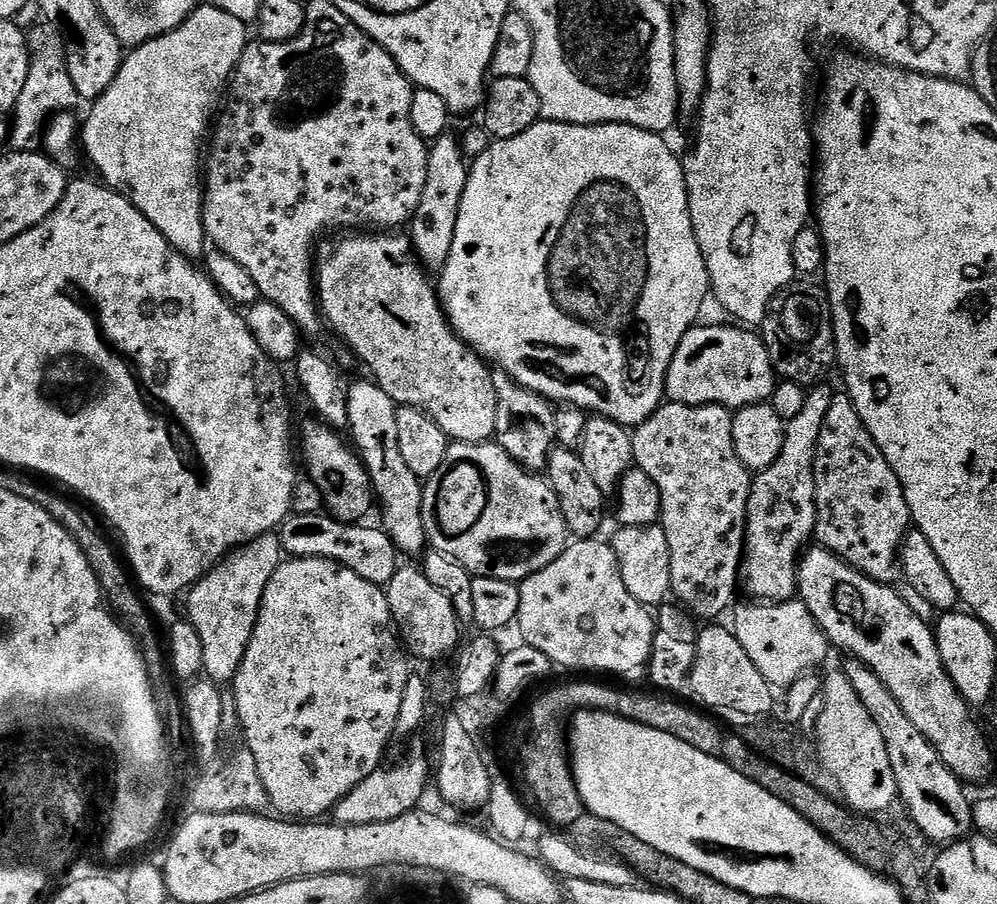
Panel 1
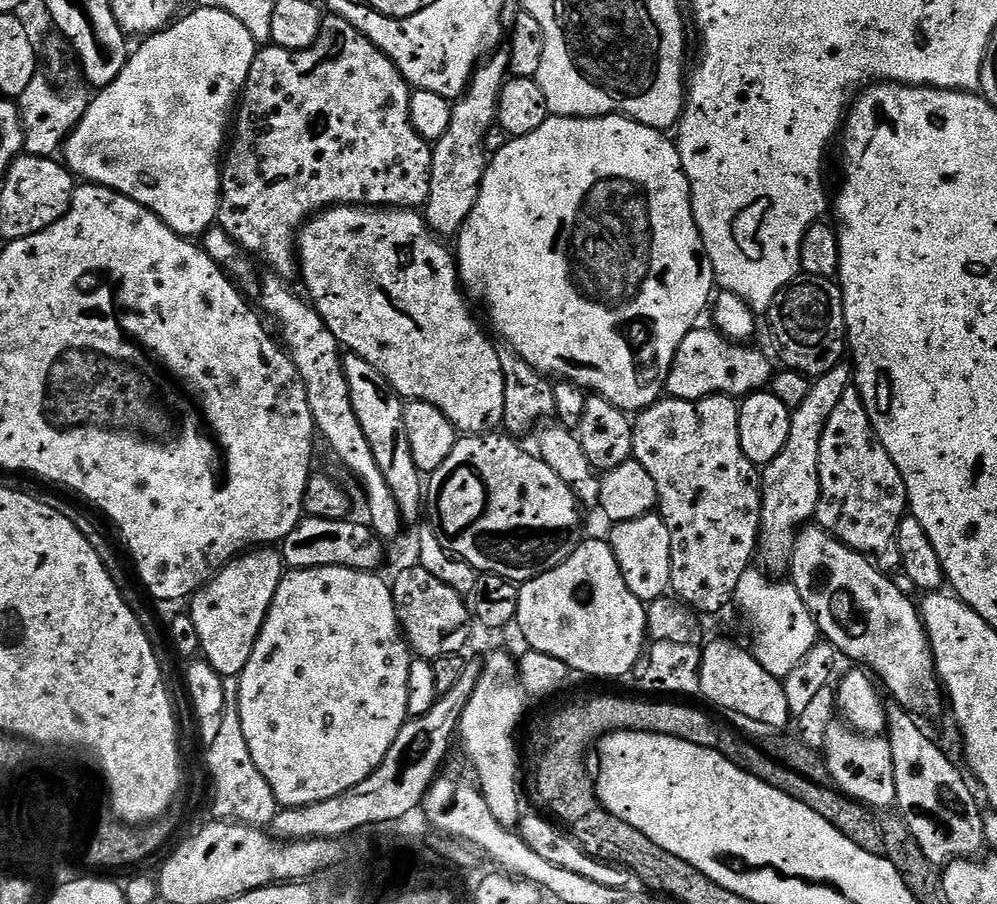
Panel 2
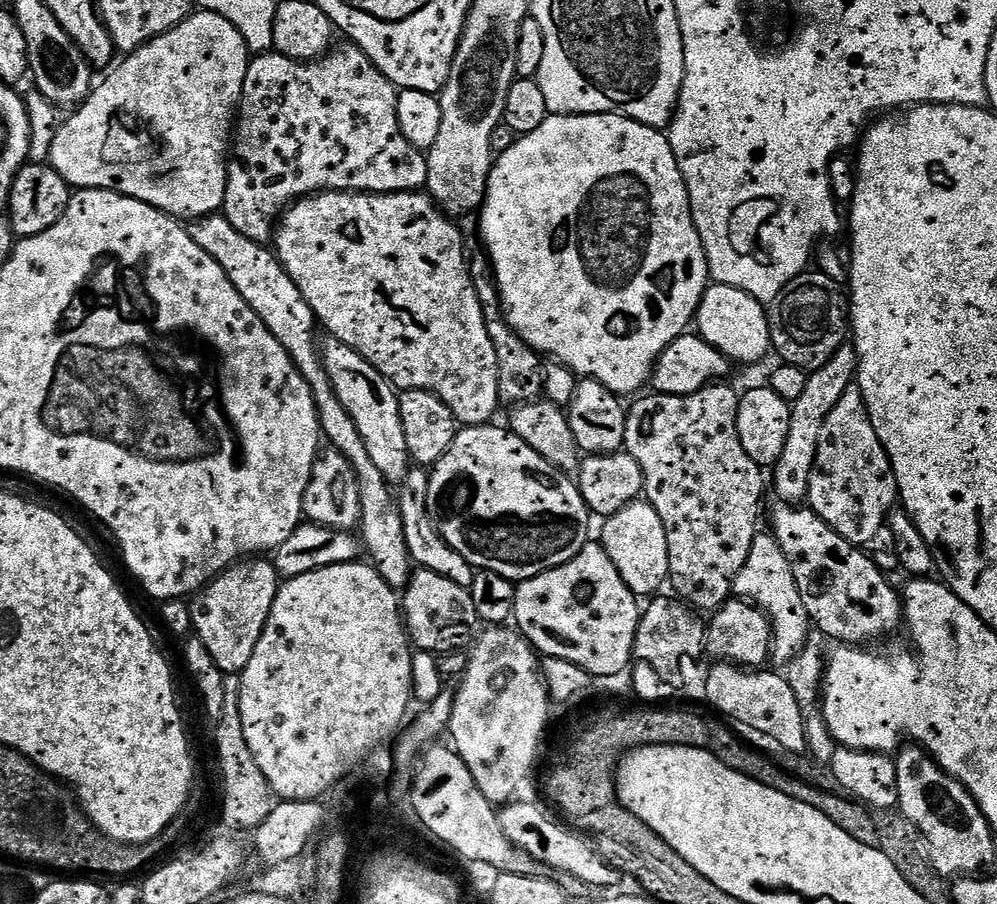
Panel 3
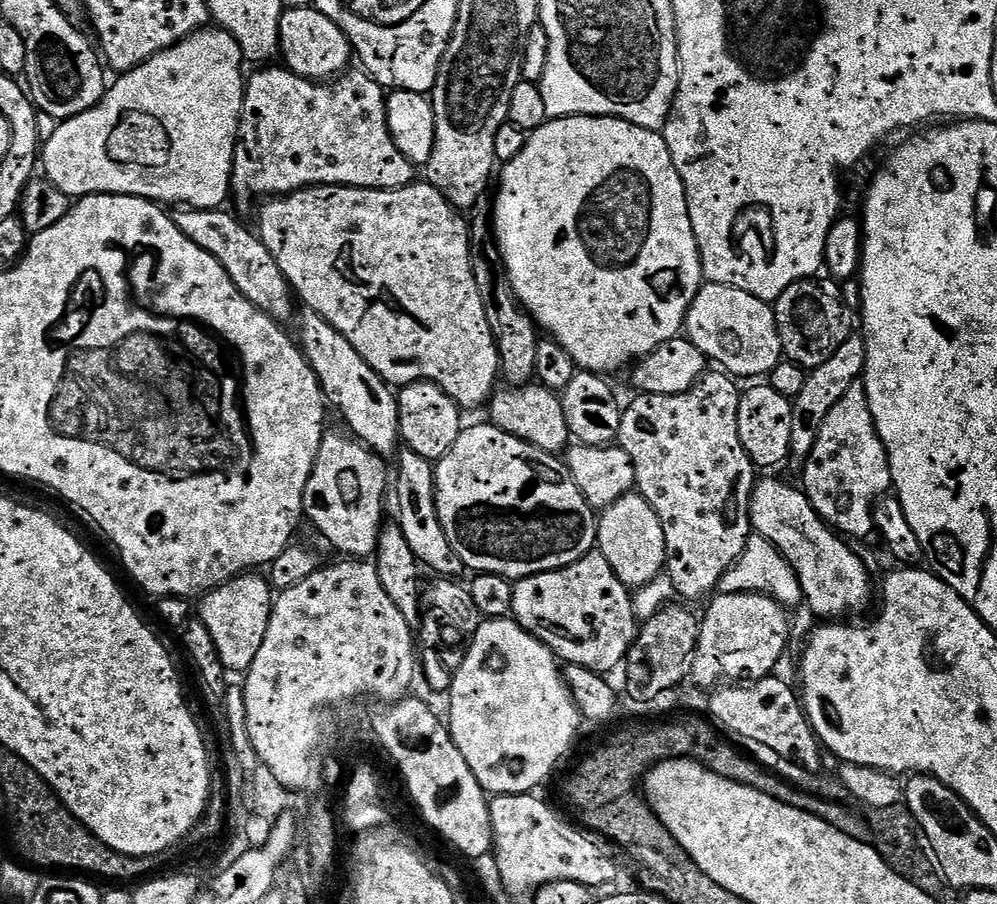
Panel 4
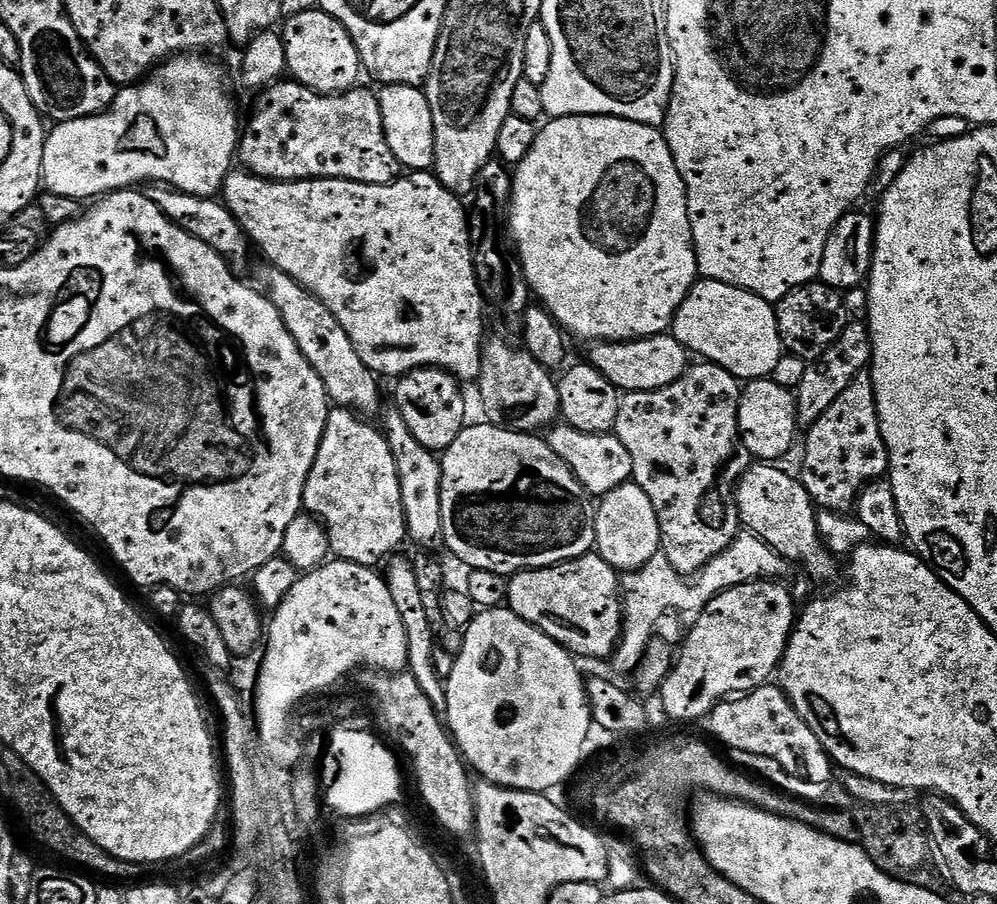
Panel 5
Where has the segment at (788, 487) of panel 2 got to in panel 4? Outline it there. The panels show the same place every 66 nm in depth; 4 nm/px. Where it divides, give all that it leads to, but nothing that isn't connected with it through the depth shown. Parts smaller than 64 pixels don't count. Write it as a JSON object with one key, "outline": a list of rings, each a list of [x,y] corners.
{"outline":[[[850,334],[838,347],[832,351],[830,358],[822,362],[822,366],[811,369],[806,378],[806,384],[802,386],[802,394],[798,394],[792,401],[792,417],[790,418],[790,453],[791,459],[803,462],[808,459],[810,450],[814,448],[814,442],[818,440],[818,430],[822,430],[822,421],[830,409],[836,405],[838,398],[850,390],[850,386],[864,375],[864,363],[866,362],[866,350],[864,338],[860,334]]]}

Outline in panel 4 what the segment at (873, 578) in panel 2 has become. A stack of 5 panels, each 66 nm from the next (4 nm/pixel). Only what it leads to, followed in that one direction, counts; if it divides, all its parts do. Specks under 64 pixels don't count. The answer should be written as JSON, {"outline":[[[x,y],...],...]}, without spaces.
{"outline":[[[757,479],[752,488],[752,497],[748,503],[748,516],[752,519],[752,532],[764,539],[772,541],[786,562],[793,567],[794,574],[801,586],[803,603],[820,618],[848,618],[851,612],[860,612],[868,603],[874,600],[874,584],[866,565],[860,561],[860,556],[851,548],[853,545],[847,539],[841,538],[829,528],[819,514],[810,506],[808,496],[799,487],[787,484],[784,480]]]}

